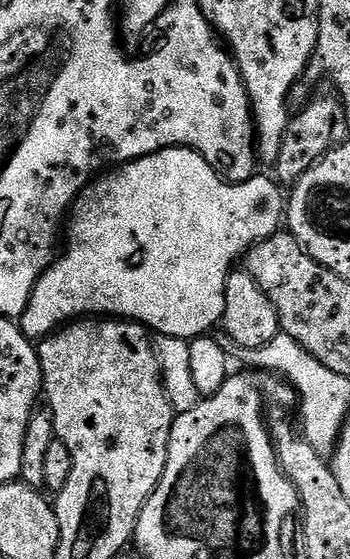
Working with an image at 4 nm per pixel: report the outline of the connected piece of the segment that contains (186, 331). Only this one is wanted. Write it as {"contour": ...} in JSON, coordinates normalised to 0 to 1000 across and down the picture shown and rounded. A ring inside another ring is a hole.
{"contour":[[[546,261],[531,263],[471,263],[466,270],[446,270],[434,277],[409,277],[400,284],[374,284],[366,292],[340,293],[329,302],[309,302],[294,308],[283,317],[263,322],[260,327],[251,329],[249,335],[231,342],[229,351],[217,354],[217,361],[206,365],[206,376],[200,379],[200,390],[189,399],[189,413],[194,406],[194,451],[186,453],[183,458],[163,462],[157,469],[151,469],[146,478],[131,479],[131,483],[120,488],[120,496],[111,503],[97,510],[97,524],[86,531],[86,538],[80,540],[80,549],[69,555],[69,562],[57,565],[51,572],[51,583],[60,592],[69,594],[71,599],[80,601],[83,606],[94,610],[123,608],[129,603],[151,597],[163,589],[209,576],[226,572],[231,567],[329,567],[334,571],[363,571],[380,578],[409,578],[414,585],[423,587],[426,594],[443,596],[457,603],[477,603],[486,606],[531,606],[551,608],[566,606],[597,597],[594,592],[603,585],[626,587],[631,583],[634,572],[640,569],[640,555],[646,553],[646,503],[651,501],[654,485],[666,483],[669,472],[663,470],[689,462],[706,451],[709,444],[720,442],[729,435],[743,435],[760,424],[771,424],[774,420],[789,419],[791,413],[803,411],[806,394],[817,385],[817,349],[814,343],[800,343],[806,340],[803,329],[791,326],[786,318],[769,317],[763,320],[751,309],[734,309],[720,315],[717,320],[706,320],[700,327],[654,327],[629,318],[620,313],[614,302],[586,288],[580,275],[569,268],[551,267]]]}

